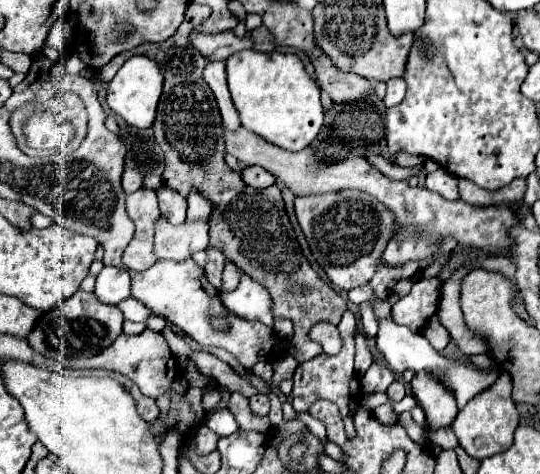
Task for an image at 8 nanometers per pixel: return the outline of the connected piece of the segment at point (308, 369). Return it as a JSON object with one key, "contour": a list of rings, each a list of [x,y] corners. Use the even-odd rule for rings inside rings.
{"contour":[[[345,311],[341,323],[337,325],[339,327],[339,333],[341,333],[341,339],[343,339],[343,349],[339,355],[317,355],[315,359],[309,359],[305,363],[301,363],[297,369],[295,369],[295,385],[293,385],[293,409],[295,413],[305,413],[317,399],[329,399],[333,401],[341,415],[353,415],[355,409],[357,409],[357,401],[353,401],[353,393],[351,393],[351,381],[355,377],[355,369],[353,369],[353,357],[355,357],[355,345],[353,345],[353,333],[357,329],[357,323],[355,323],[355,315],[351,311]]]}

